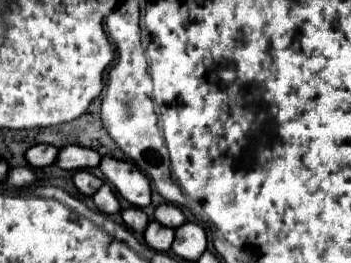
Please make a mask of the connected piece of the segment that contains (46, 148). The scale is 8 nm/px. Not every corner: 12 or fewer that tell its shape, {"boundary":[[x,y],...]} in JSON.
{"boundary":[[35,145],[25,153],[31,167],[55,163],[59,149]]}

